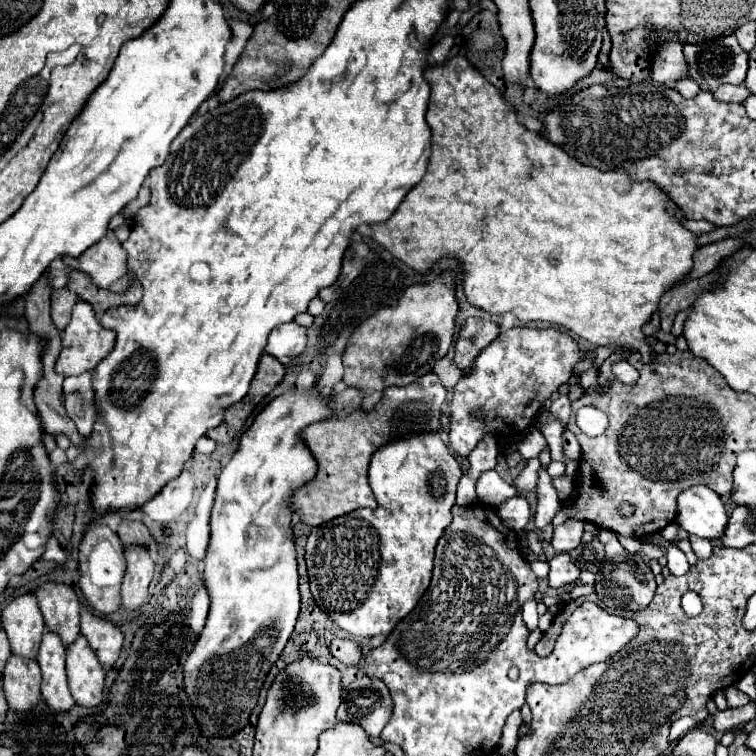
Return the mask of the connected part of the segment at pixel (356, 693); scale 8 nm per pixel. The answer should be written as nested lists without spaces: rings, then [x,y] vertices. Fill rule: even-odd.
[[[357,679],[343,689],[337,719],[361,725],[369,737],[379,737],[393,715],[389,689],[381,679]]]

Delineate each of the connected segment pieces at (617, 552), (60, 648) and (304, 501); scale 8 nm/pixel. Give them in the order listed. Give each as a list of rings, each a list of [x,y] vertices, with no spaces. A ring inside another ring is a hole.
[[[601,531],[599,539],[605,543],[605,559],[601,563],[601,569],[597,571],[597,581],[595,581],[595,591],[601,599],[601,603],[613,611],[613,609],[629,609],[629,611],[639,611],[649,607],[655,595],[655,577],[649,569],[649,565],[641,559],[641,555],[633,555],[623,549],[623,545],[617,541],[615,533]]]
[[[53,631],[43,633],[43,641],[37,653],[37,663],[43,673],[41,695],[55,711],[69,711],[75,701],[67,689],[65,677],[65,645]]]
[[[435,373],[419,377],[411,387],[387,387],[383,399],[373,411],[363,411],[359,405],[359,389],[347,387],[335,397],[335,415],[303,429],[303,441],[317,459],[317,477],[299,487],[291,499],[293,511],[301,513],[301,521],[317,527],[333,517],[349,513],[351,509],[377,507],[373,491],[369,487],[369,461],[375,449],[407,439],[421,433],[437,433],[441,427],[441,409],[445,405],[445,389]],[[417,387],[417,389],[415,389]]]

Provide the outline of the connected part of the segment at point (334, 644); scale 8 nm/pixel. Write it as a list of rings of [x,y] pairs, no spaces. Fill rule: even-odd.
[[[333,639],[331,641],[331,653],[345,665],[359,665],[361,661],[361,645],[353,639]]]

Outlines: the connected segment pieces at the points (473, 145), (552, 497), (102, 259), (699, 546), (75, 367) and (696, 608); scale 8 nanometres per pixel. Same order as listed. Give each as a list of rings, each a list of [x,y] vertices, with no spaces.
[[[453,57],[453,59],[445,61],[443,65],[427,67],[425,69],[425,79],[431,85],[427,123],[433,131],[433,139],[431,139],[433,147],[431,147],[429,167],[427,167],[427,173],[425,173],[423,181],[417,183],[407,193],[407,197],[397,207],[397,211],[391,215],[391,219],[387,219],[385,223],[371,225],[373,239],[379,245],[383,245],[393,257],[401,259],[403,263],[407,263],[409,267],[413,267],[415,271],[421,271],[421,273],[427,273],[431,269],[431,265],[441,257],[459,259],[463,269],[465,269],[463,291],[465,291],[467,301],[471,305],[483,309],[483,311],[487,311],[487,313],[501,315],[501,313],[513,311],[513,315],[523,323],[545,321],[545,323],[561,325],[561,327],[573,331],[575,335],[587,339],[593,345],[623,347],[627,351],[641,353],[643,363],[655,363],[655,351],[651,349],[647,339],[643,339],[643,325],[649,323],[651,315],[659,309],[661,297],[667,291],[671,291],[671,287],[677,285],[681,279],[689,277],[689,273],[693,269],[693,255],[699,249],[697,235],[691,233],[681,223],[679,215],[675,215],[667,209],[667,203],[671,201],[671,197],[657,183],[653,185],[649,181],[643,181],[643,183],[631,181],[631,177],[625,171],[599,171],[599,169],[593,169],[589,165],[581,165],[579,161],[569,157],[561,147],[549,143],[539,133],[533,133],[533,131],[525,129],[517,121],[515,111],[503,101],[503,97],[495,89],[495,85],[491,85],[463,57]]]
[[[545,469],[539,471],[539,483],[537,483],[537,511],[535,511],[535,527],[543,529],[551,523],[555,513],[561,509],[561,501],[557,497],[557,491],[551,483],[551,477]]]
[[[111,229],[99,243],[83,251],[83,255],[63,257],[67,267],[89,273],[93,277],[93,283],[99,287],[111,287],[111,283],[115,283],[127,273],[125,259],[127,259],[127,253],[123,251],[121,243],[117,241]]]
[[[689,537],[689,543],[691,543],[691,549],[693,553],[699,557],[699,559],[709,559],[711,553],[713,553],[713,543],[709,539],[699,539],[699,537]]]
[[[79,301],[73,307],[73,317],[63,331],[63,347],[55,363],[55,371],[61,375],[81,375],[85,371],[93,371],[99,365],[99,361],[113,349],[113,345],[115,345],[115,331],[103,329],[93,307],[89,303]]]
[[[695,592],[688,593],[689,595],[683,595],[681,599],[682,607],[685,613],[690,617],[700,615],[703,610],[703,604],[699,595]]]

